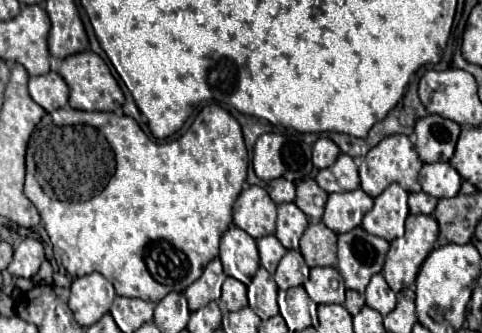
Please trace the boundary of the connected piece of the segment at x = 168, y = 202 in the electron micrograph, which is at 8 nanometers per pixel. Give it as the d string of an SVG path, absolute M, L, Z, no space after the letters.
M209 103L199 111L199 115L195 117L195 121L187 133L183 133L175 141L165 141L165 143L149 139L143 133L143 129L137 125L137 121L131 117L125 117L125 115L117 117L115 113L89 113L89 111L77 111L71 107L63 107L63 109L55 109L51 113L47 113L39 121L39 125L35 127L35 131L29 139L25 195L37 207L41 221L45 225L45 231L51 239L53 253L57 259L61 259L61 265L67 269L69 275L81 277L81 275L89 275L89 273L97 271L113 283L117 295L139 297L143 301L159 303L171 291L177 291L177 293L185 291L193 281L197 281L201 277L205 265L209 261L213 261L215 257L219 257L219 241L233 221L231 207L243 189L243 183L247 177L247 167L249 167L249 157L247 157L241 125L235 121L235 117L229 111L225 111L223 107L219 107L215 103Z

